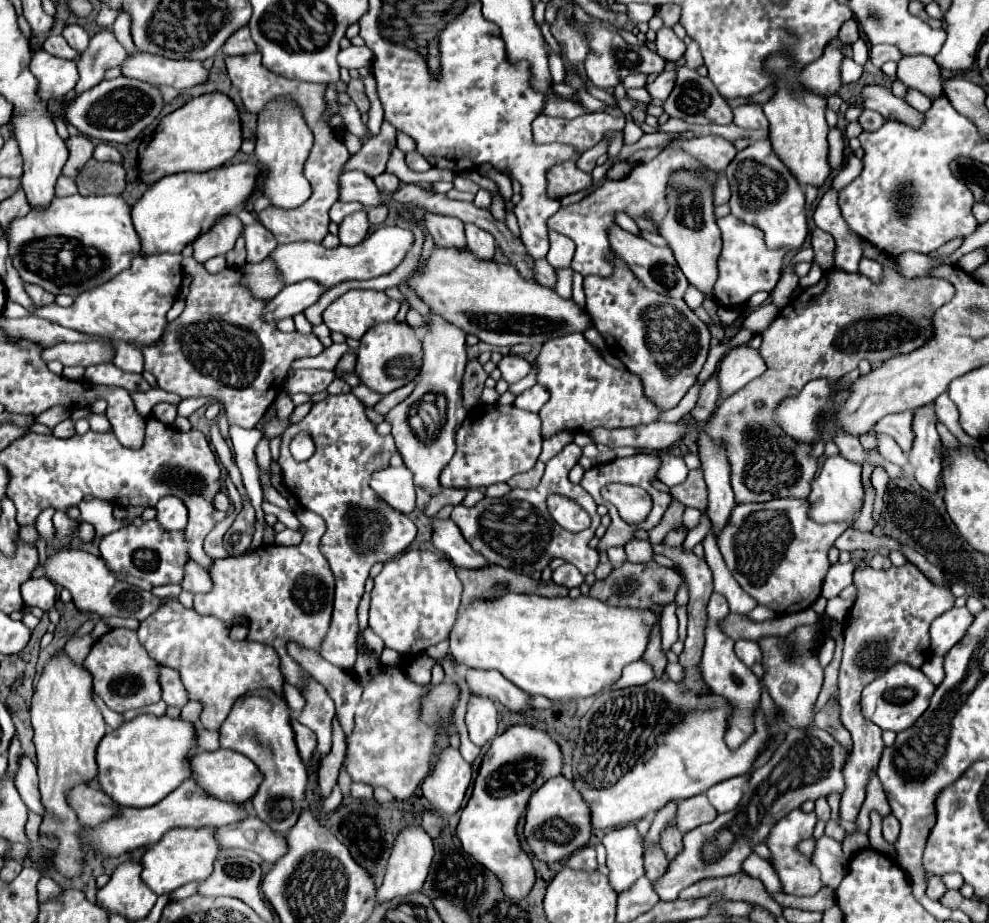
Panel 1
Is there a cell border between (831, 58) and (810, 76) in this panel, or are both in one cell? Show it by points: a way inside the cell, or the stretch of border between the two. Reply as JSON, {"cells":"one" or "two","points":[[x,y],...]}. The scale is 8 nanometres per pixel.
{"cells":"one","points":[[819,65]]}

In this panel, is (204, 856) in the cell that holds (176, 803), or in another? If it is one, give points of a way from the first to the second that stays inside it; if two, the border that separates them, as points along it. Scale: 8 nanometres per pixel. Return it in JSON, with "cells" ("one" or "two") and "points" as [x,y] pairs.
{"cells":"two","points":[[147,847],[159,842],[159,840],[161,840],[161,838],[163,838],[163,836],[169,830],[175,828],[208,828],[213,829],[214,831]]}

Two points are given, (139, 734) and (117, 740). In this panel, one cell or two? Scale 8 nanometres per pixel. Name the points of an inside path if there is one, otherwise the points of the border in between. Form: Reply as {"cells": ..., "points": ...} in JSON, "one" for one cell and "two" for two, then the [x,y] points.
{"cells":"one","points":[[128,735]]}

